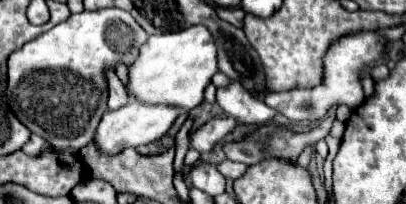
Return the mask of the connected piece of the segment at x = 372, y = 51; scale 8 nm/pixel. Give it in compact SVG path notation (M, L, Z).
M357 32L351 36L345 36L343 40L337 40L331 44L331 48L325 54L325 80L321 86L315 86L313 90L289 90L289 92L267 92L265 104L287 116L289 120L321 120L329 112L331 106L347 104L349 108L357 108L363 104L365 94L359 82L359 72L369 64L375 62L383 48L385 38L377 32Z

